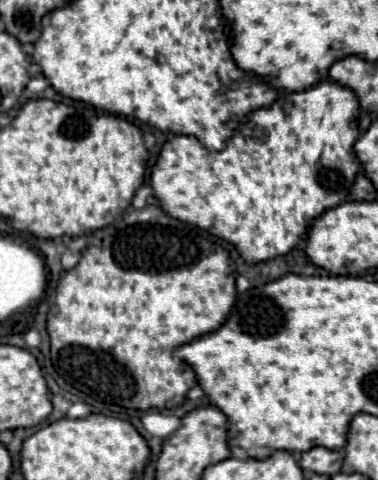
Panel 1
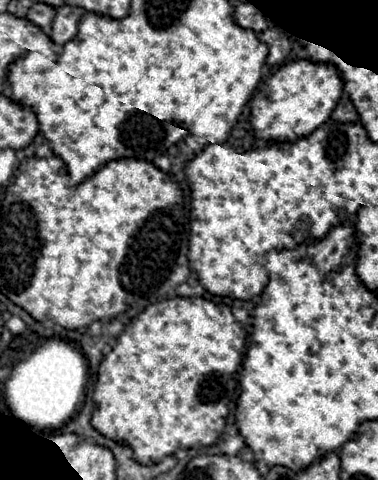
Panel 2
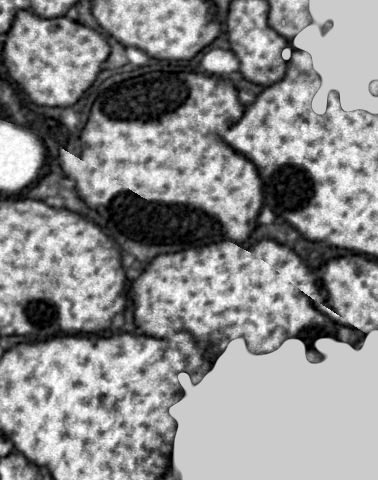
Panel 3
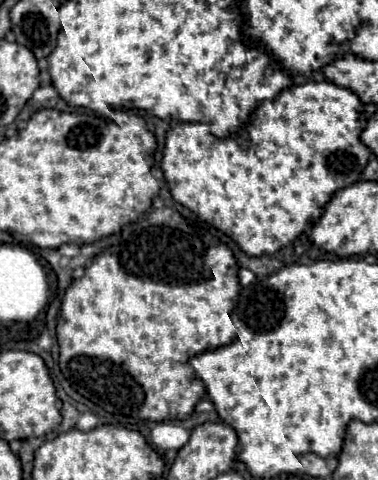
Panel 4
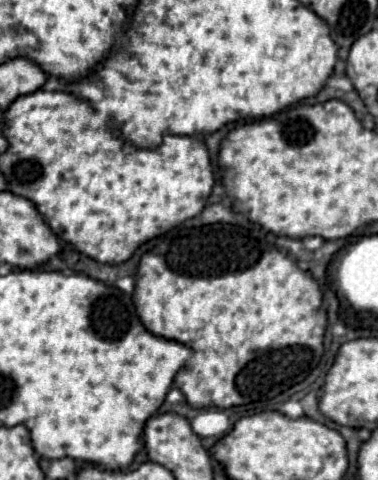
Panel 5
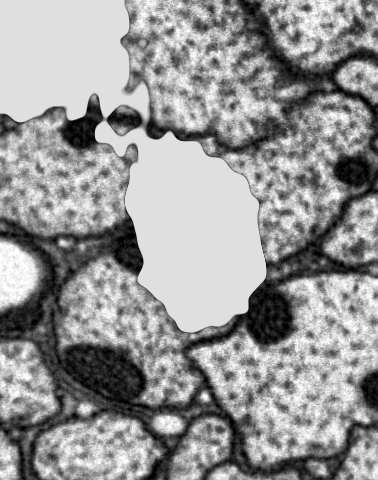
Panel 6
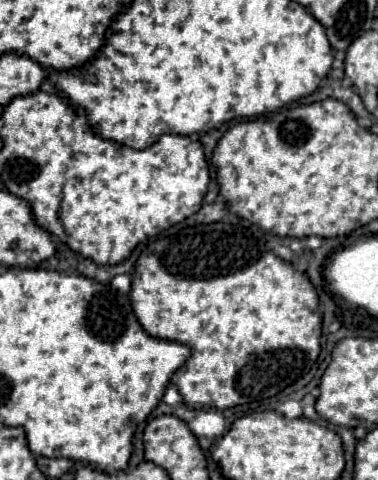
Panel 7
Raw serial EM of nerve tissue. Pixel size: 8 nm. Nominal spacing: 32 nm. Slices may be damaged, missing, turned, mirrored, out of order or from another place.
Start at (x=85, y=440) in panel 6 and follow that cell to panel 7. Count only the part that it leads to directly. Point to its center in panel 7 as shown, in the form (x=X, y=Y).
(x=263, y=451)

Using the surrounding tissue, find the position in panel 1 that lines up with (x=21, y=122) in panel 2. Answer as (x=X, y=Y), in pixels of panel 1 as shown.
(x=214, y=426)

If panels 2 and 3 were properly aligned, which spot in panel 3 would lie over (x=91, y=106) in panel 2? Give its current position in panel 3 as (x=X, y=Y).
(x=299, y=130)

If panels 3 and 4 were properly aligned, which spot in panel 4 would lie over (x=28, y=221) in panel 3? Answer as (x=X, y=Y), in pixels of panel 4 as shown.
(x=45, y=224)

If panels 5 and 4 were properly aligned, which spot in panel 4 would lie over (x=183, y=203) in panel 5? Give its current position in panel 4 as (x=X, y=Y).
(x=192, y=191)

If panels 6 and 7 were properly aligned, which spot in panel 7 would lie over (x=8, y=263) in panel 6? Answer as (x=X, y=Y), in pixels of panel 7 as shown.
(x=369, y=263)

